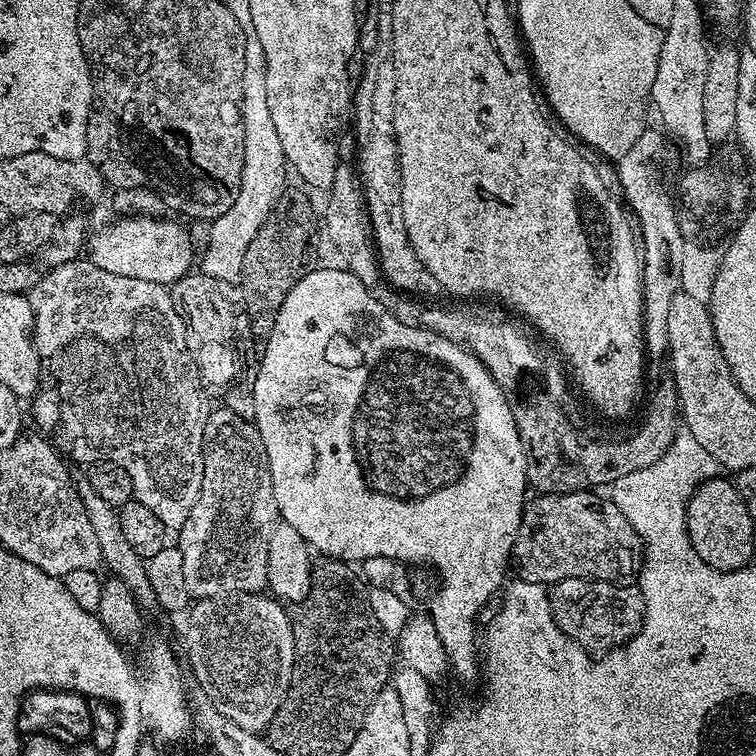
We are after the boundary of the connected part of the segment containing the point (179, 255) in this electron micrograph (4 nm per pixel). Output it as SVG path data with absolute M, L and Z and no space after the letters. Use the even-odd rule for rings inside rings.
M125 215L101 232L91 233L86 244L87 259L109 274L122 274L122 278L142 278L142 282L154 282L171 286L193 271L192 240L180 224L171 218Z

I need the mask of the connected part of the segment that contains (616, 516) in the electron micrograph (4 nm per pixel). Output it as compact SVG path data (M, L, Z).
M589 490L586 492L558 492L555 494L536 494L525 503L524 512L520 516L520 525L516 531L516 536L512 539L512 554L510 557L511 571L516 571L521 576L523 583L528 586L551 586L562 582L566 578L582 578L583 580L605 580L611 584L628 582L637 575L638 569L642 563L642 545L640 543L640 534L635 523L628 521L628 516L612 500L603 500L600 494Z

